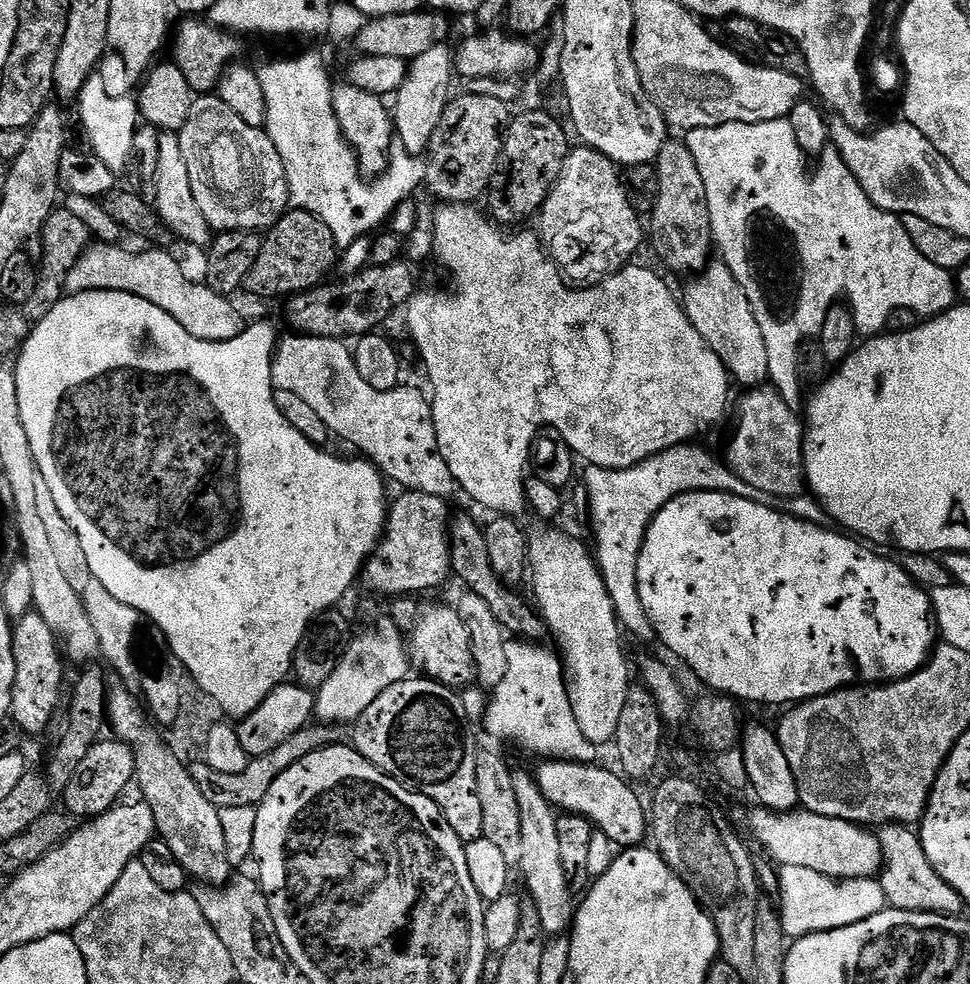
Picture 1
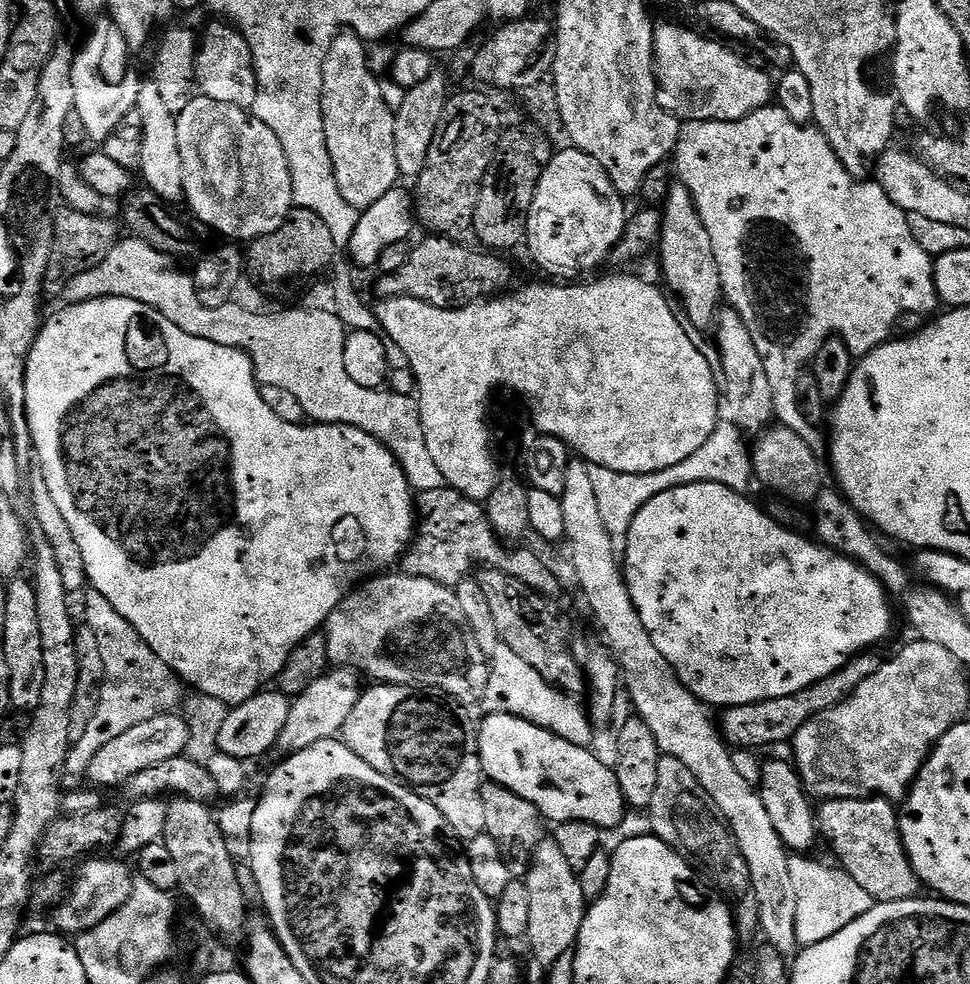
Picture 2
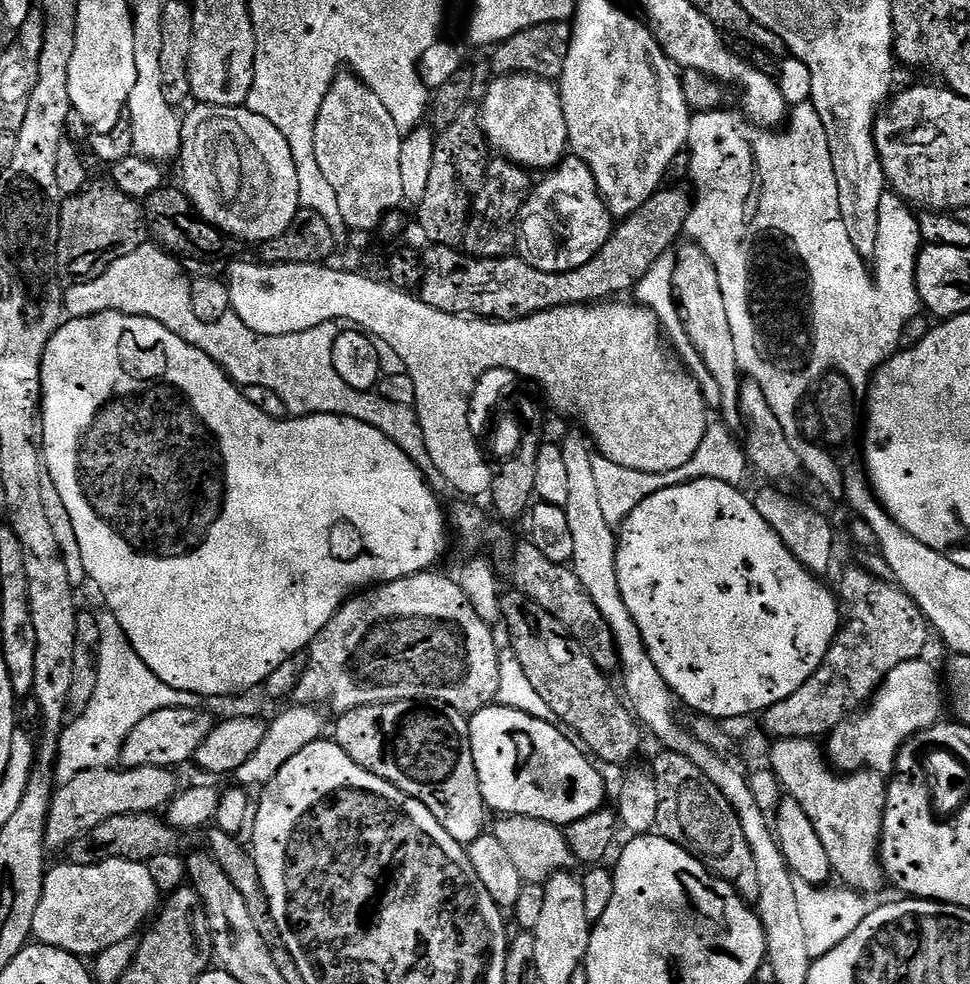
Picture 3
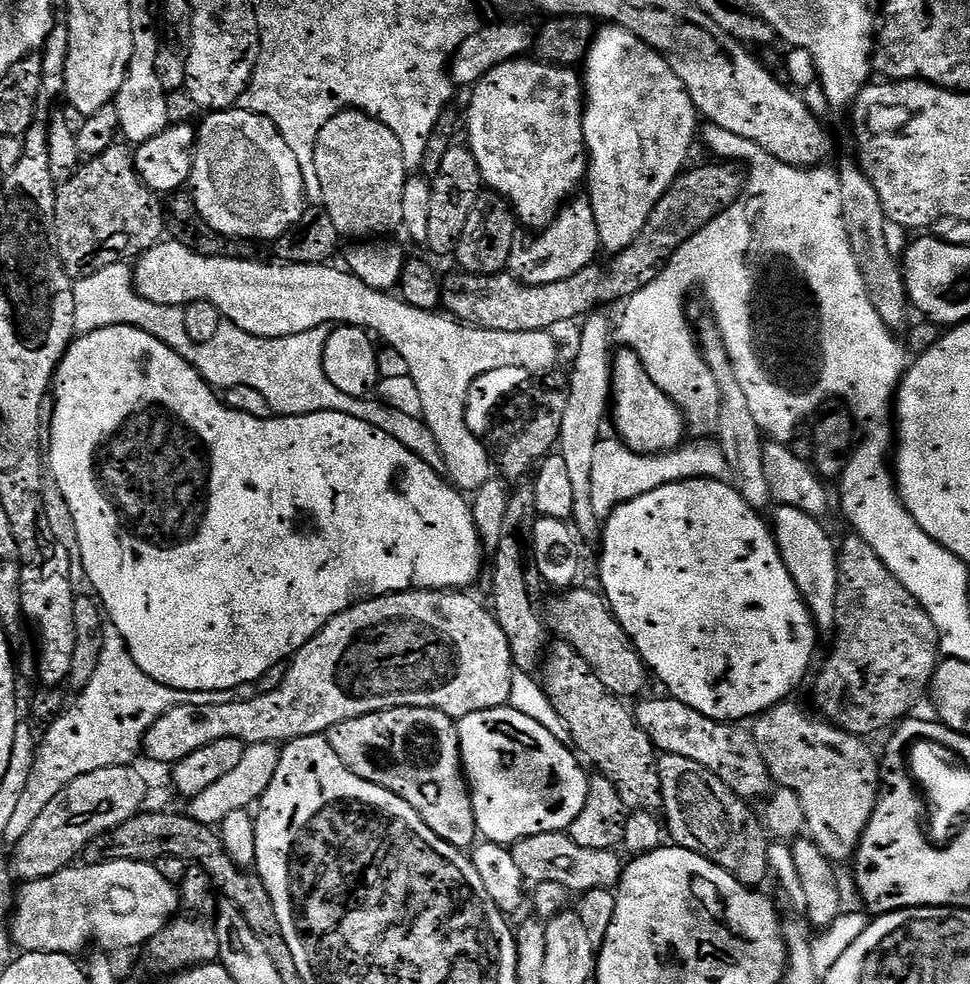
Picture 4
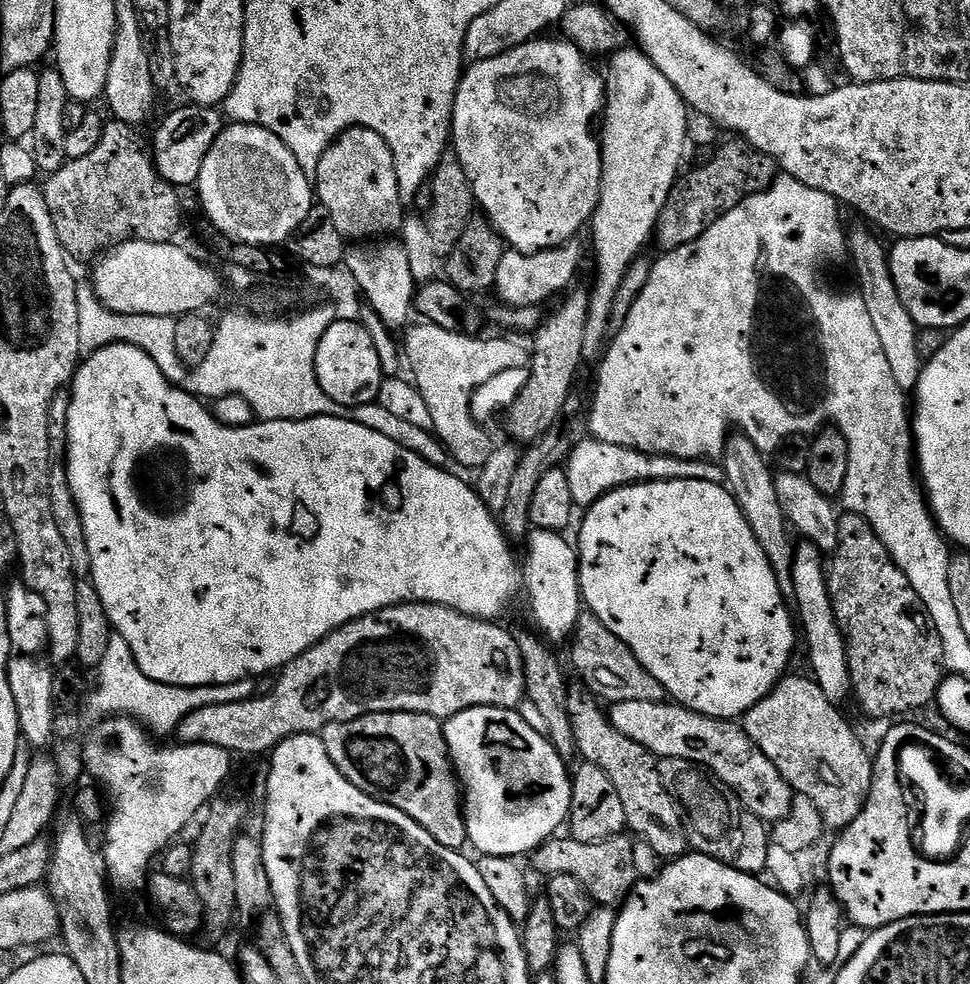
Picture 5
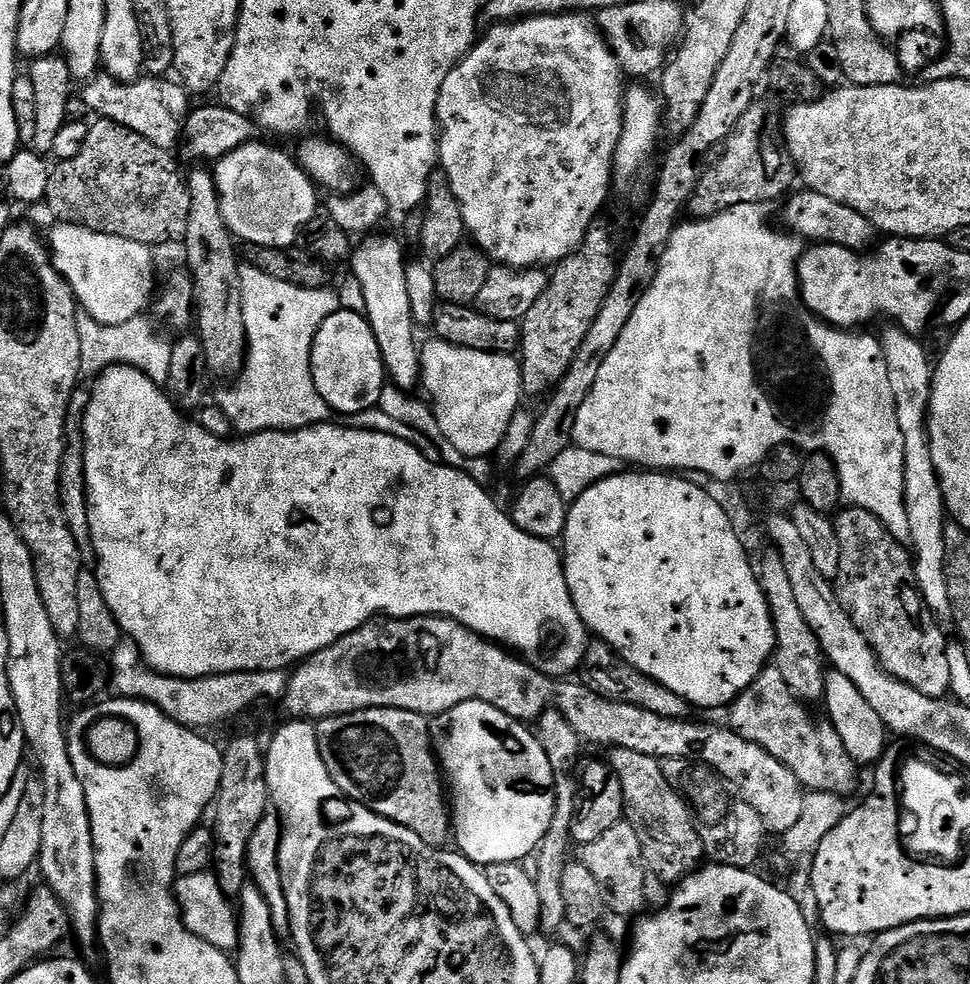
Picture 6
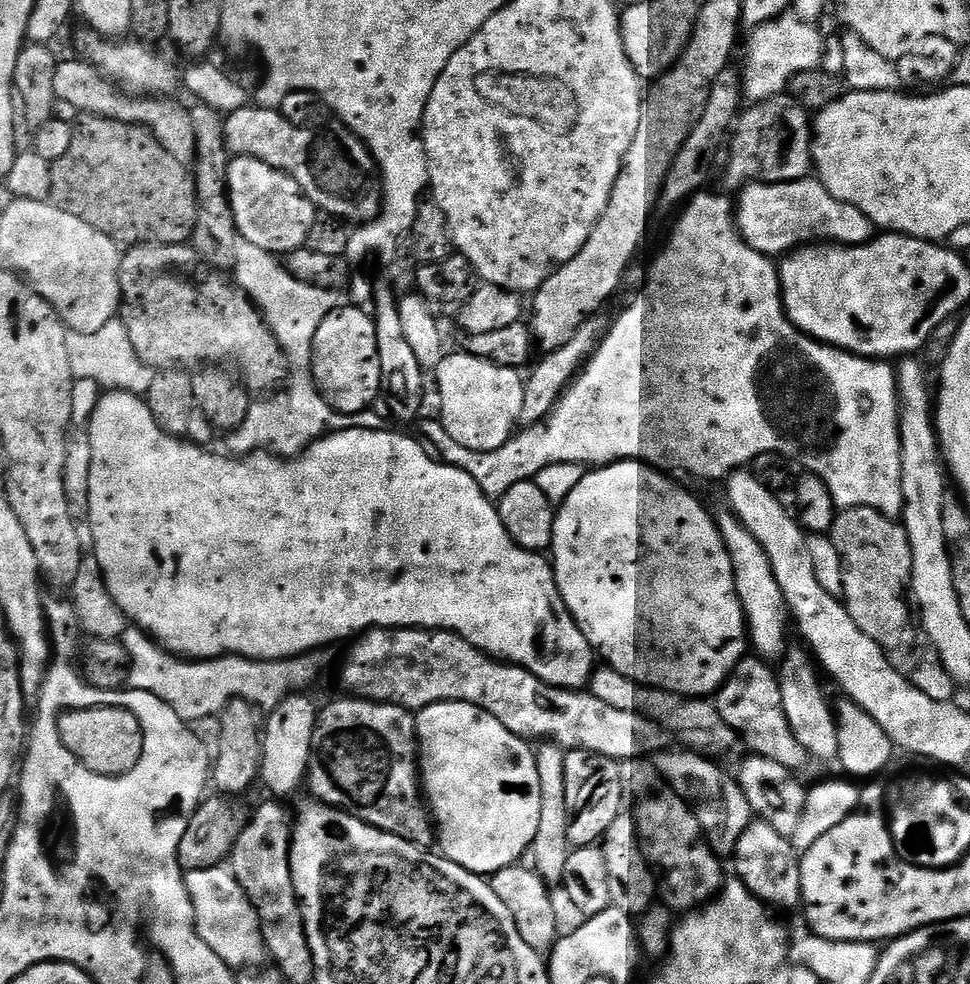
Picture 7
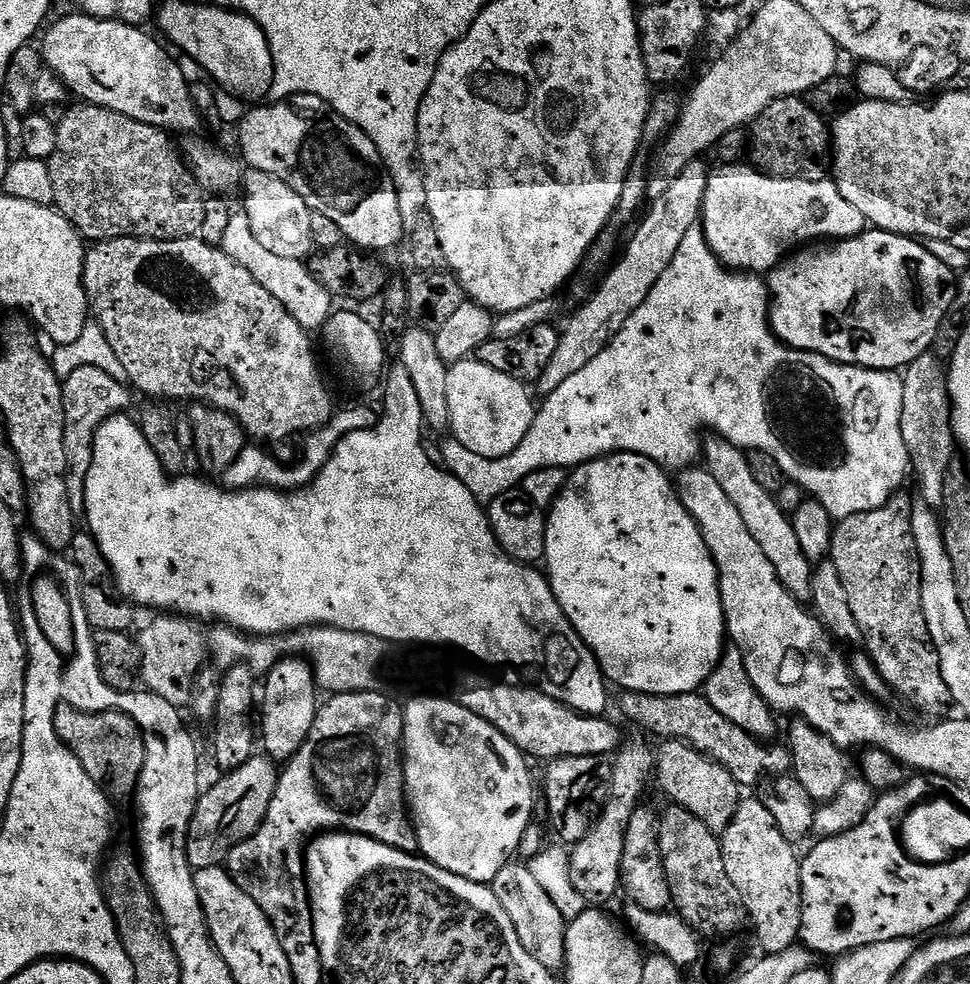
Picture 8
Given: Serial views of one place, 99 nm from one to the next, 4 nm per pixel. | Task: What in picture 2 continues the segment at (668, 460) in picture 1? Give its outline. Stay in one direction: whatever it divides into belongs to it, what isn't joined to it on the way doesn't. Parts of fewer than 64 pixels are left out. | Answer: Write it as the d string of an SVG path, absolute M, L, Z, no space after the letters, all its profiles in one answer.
M724 418L716 425L714 434L706 438L702 450L690 454L686 462L678 462L678 466L670 466L666 470L650 474L626 474L597 464L591 465L590 479L594 485L594 494L598 498L598 511L602 514L606 534L610 534L616 549L623 550L628 545L630 526L638 510L642 510L642 506L646 506L650 498L666 490L687 484L721 484L735 492L747 493L748 487L754 484L754 473L752 454L749 445L747 443L744 445L744 440L746 440L745 433L741 432L731 419Z

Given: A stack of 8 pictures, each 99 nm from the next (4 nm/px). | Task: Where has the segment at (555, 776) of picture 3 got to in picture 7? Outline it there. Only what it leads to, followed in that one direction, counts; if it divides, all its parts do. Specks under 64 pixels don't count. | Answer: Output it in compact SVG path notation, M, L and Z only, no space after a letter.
M438 702L415 713L416 717L416 747L418 749L418 763L420 765L420 779L422 792L426 797L427 807L434 821L434 827L438 837L438 848L443 856L450 862L462 866L467 872L473 872L475 876L491 878L495 872L503 868L511 868L517 863L520 855L527 853L534 842L534 834L538 834L538 817L542 814L542 782L538 782L538 766L533 745L523 740L521 736L510 734L498 718L494 718L486 710L482 710L473 704L466 702Z

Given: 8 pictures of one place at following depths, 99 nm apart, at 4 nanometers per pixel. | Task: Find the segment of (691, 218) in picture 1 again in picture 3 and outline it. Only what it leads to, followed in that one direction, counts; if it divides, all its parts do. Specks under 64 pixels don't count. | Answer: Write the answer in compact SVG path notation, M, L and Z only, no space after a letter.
M691 242L681 243L675 249L675 256L676 265L672 268L670 283L672 294L676 298L678 320L682 325L682 332L684 328L693 350L700 355L700 360L704 363L709 378L716 383L716 392L720 395L719 419L729 428L739 429L742 424L740 418L742 373L738 354L734 350L734 334L730 334L730 318L726 318L726 302L722 298L718 270L714 270L714 262L710 262L707 254L697 244Z

